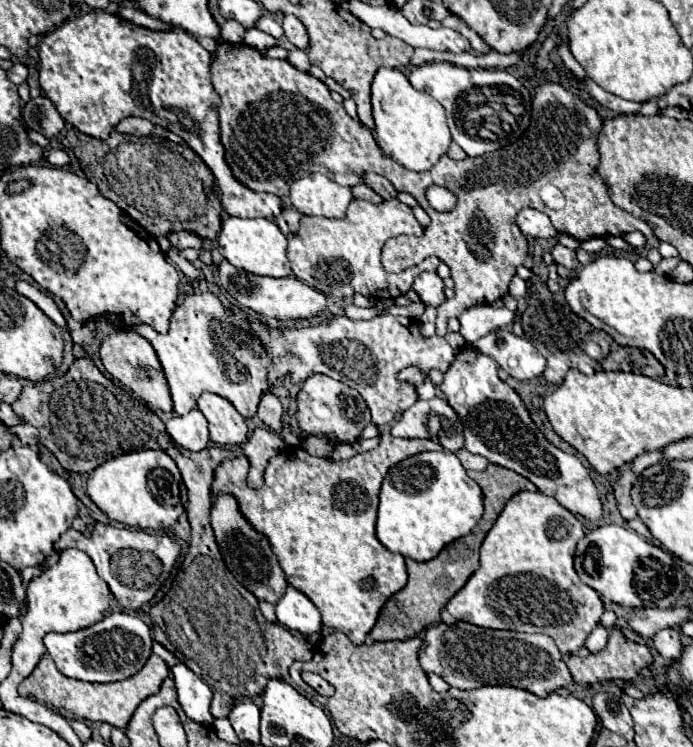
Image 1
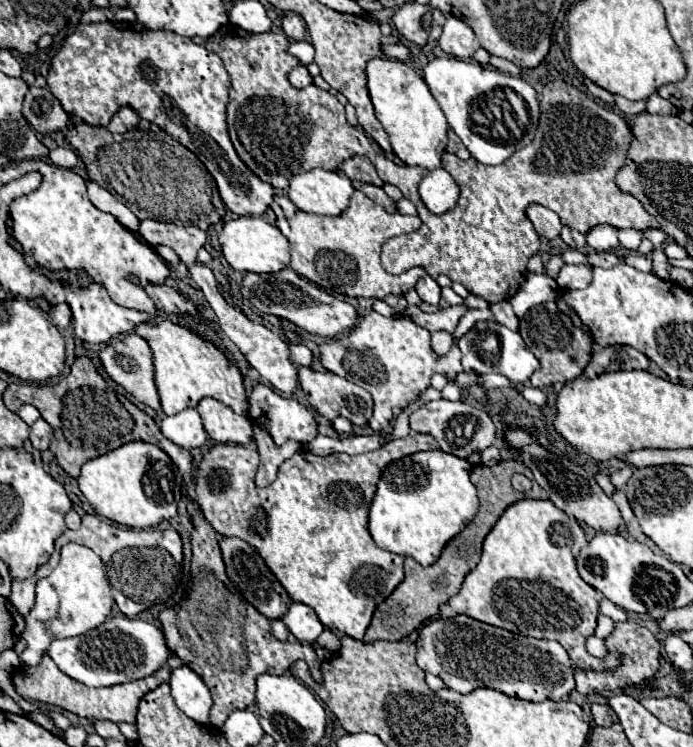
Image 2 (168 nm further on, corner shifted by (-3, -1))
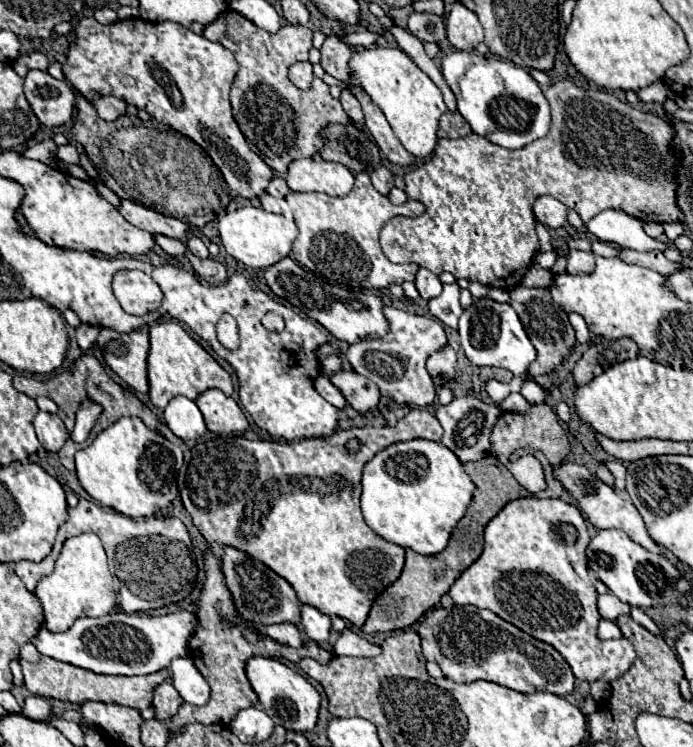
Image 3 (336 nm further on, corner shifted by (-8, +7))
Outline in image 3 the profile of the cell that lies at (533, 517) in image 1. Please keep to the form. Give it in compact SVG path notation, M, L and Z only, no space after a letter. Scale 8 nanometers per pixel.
M516 499L510 501L484 531L484 551L482 555L456 579L450 587L450 597L456 605L474 605L478 609L490 609L504 621L520 627L528 635L546 641L558 649L558 653L568 661L574 675L582 681L612 681L626 673L636 659L636 651L626 638L600 641L596 637L596 627L600 613L596 609L598 593L594 581L588 573L586 547L590 541L586 521L582 513L562 499Z

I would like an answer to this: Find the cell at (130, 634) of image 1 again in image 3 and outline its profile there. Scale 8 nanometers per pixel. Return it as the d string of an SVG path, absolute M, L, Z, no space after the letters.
M114 611L100 619L82 617L64 631L50 633L40 629L34 637L34 647L52 659L88 669L100 675L148 675L160 669L170 667L170 661L176 657L188 657L188 637L194 631L196 617L188 611L176 611L168 615L138 615Z

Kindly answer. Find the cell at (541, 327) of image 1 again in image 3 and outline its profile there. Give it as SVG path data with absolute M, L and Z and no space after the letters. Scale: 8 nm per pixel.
M516 287L510 291L510 305L514 307L514 311L518 313L532 345L536 347L538 351L538 357L536 361L528 367L528 373L532 377L538 377L538 375L550 375L552 371L556 371L568 357L570 353L574 351L574 347L578 345L576 341L576 333L574 333L574 327L570 325L568 321L568 315L566 311L552 299L550 295L550 289L528 289L528 287Z

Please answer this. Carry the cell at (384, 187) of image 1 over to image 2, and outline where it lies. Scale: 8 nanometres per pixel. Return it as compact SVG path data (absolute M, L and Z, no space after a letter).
M355 155L355 157L349 157L345 159L341 165L339 165L339 171L343 175L347 175L351 181L363 181L363 183L373 183L373 185L383 185L383 181L377 177L377 171L373 167L373 163L367 159L367 157L361 157L361 155Z

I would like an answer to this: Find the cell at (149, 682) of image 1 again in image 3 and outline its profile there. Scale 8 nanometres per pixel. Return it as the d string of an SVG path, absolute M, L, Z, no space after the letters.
M40 657L38 663L28 663L26 659L20 659L22 673L24 673L24 685L32 695L40 697L52 697L60 701L70 701L70 703L86 703L86 701L100 701L100 703L114 703L114 705L124 705L132 709L148 709L152 703L152 691L156 685L166 681L170 677L168 669L156 671L152 675L142 675L142 677L114 677L114 675L98 675L62 661L56 661L52 657Z

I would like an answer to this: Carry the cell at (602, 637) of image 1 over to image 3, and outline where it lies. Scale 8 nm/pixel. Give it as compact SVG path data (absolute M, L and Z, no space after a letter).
M606 593L598 597L598 613L602 615L602 619L608 621L616 621L620 615L626 615L630 611L630 607L626 603L622 603L616 595Z

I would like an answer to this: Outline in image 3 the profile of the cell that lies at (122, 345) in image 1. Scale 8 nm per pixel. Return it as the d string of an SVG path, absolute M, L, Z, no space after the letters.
M100 329L98 345L104 353L104 361L122 381L126 381L138 393L148 393L146 357L150 347L150 337L146 329L136 329L130 333Z

